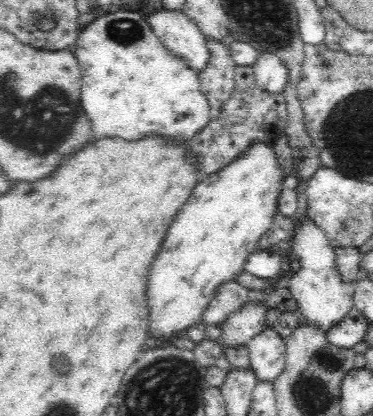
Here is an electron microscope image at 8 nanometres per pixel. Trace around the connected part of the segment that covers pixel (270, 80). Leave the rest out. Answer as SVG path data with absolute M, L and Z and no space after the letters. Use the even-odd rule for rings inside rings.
M270 52L259 53L252 65L252 72L256 84L269 92L281 93L287 84L287 69L283 67L280 58Z

